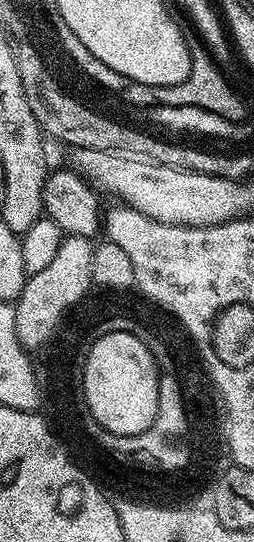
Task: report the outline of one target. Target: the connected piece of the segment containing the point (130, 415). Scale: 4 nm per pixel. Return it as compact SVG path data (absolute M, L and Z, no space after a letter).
M111 332L99 338L84 363L85 402L96 422L114 435L137 435L157 418L160 365L142 340L131 333Z

